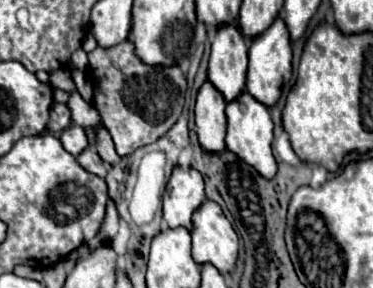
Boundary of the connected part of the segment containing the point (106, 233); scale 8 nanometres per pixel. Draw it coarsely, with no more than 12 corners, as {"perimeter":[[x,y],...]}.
{"perimeter":[[109,201],[105,221],[87,249],[113,243],[119,229],[115,203]]}

